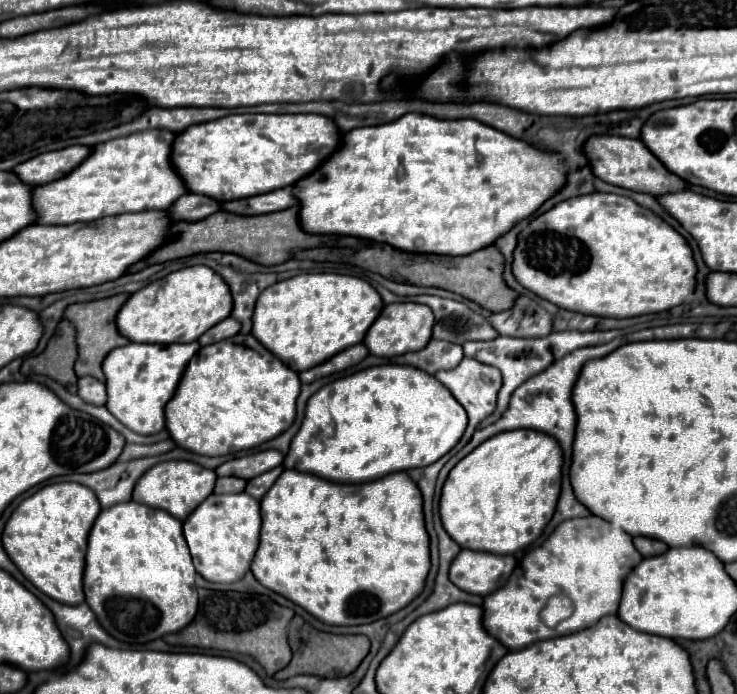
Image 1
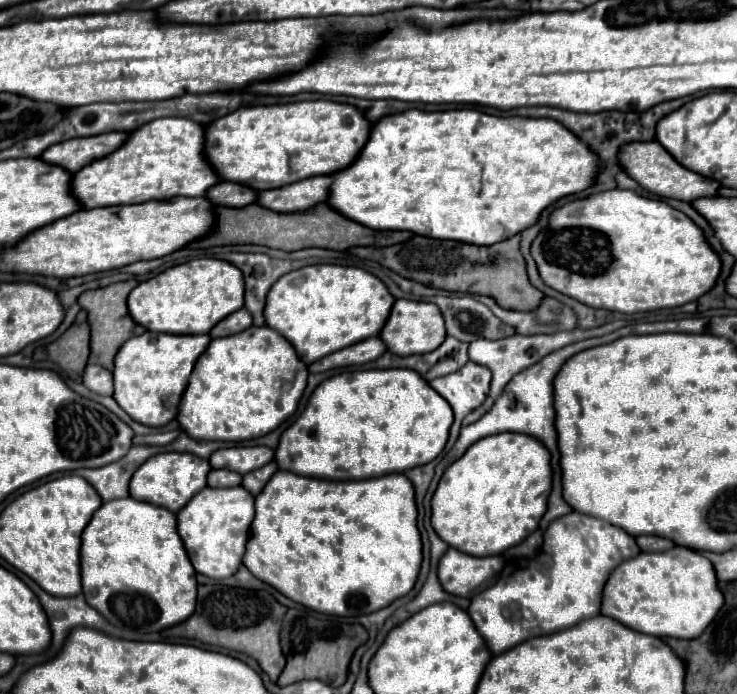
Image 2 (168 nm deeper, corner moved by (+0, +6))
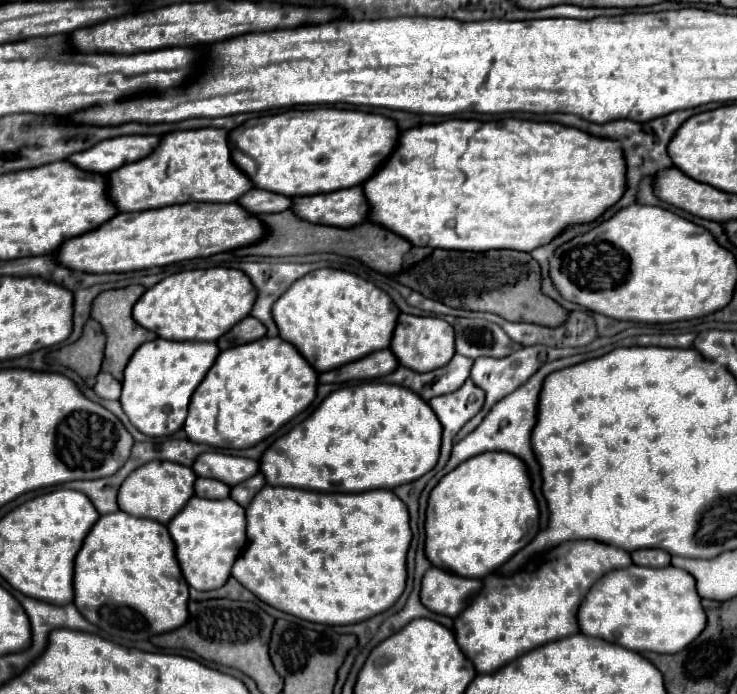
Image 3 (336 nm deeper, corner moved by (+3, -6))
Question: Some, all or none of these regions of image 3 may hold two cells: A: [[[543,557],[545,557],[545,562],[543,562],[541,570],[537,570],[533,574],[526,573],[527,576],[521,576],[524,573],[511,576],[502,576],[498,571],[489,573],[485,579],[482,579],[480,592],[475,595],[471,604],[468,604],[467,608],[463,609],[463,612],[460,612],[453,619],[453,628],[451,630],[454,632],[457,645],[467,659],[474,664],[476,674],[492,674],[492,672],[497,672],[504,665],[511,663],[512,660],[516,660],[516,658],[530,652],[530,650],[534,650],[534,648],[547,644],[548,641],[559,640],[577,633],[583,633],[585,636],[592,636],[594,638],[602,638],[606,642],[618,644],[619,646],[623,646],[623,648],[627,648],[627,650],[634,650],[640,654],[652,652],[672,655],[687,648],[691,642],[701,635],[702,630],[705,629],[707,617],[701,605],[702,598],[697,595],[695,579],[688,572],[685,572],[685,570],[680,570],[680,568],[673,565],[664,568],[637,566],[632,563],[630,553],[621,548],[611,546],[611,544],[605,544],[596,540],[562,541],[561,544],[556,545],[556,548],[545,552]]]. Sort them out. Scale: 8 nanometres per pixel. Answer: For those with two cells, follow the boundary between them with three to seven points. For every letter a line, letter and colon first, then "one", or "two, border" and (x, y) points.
A: two, border (632, 563), (624, 567), (611, 569), (586, 591), (575, 616), (580, 632)

